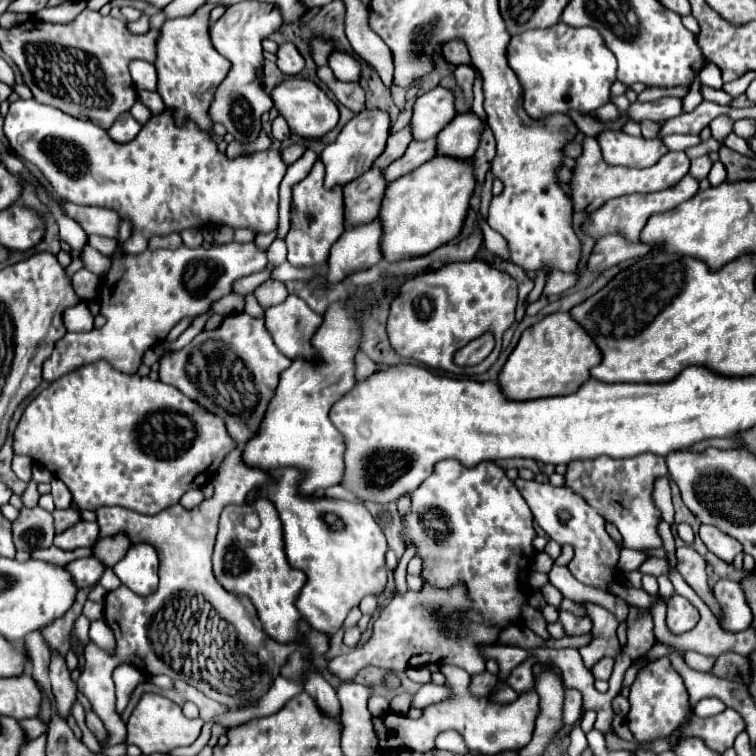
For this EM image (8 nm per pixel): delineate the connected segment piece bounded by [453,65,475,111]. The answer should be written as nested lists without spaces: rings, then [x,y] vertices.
[[[457,65],[455,71],[455,81],[459,85],[459,89],[463,91],[463,97],[465,97],[465,103],[471,111],[471,103],[473,103],[473,81],[475,81],[475,69],[471,65]]]

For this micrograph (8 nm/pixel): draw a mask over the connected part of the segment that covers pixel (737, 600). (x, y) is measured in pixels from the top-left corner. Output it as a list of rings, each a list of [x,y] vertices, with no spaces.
[[[725,578],[719,579],[713,587],[713,595],[721,607],[723,631],[731,631],[731,633],[745,631],[751,623],[751,609],[747,607],[739,583]]]

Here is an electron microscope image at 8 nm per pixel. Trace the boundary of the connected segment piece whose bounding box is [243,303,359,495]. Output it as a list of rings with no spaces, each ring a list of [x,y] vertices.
[[[349,303],[345,305],[331,305],[325,313],[323,325],[317,329],[313,337],[313,347],[319,349],[323,355],[323,365],[309,365],[303,361],[293,361],[293,365],[283,371],[279,387],[275,391],[275,397],[271,399],[261,429],[257,431],[255,437],[251,437],[243,445],[243,463],[251,467],[259,467],[263,471],[273,471],[281,467],[295,467],[301,471],[301,483],[299,483],[299,495],[313,495],[317,491],[323,491],[331,485],[337,485],[343,477],[343,437],[341,433],[333,427],[329,421],[329,409],[341,395],[345,395],[353,385],[355,385],[355,365],[353,365],[353,355],[359,349],[359,327],[353,317],[353,311]]]

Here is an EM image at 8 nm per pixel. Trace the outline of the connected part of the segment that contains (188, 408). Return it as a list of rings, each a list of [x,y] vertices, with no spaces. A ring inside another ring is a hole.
[[[97,361],[59,377],[27,405],[15,429],[13,449],[39,465],[43,463],[53,477],[61,479],[79,509],[95,511],[103,505],[121,505],[153,515],[179,503],[181,495],[191,487],[209,483],[223,459],[237,449],[237,443],[227,433],[223,419],[185,397],[177,387],[151,381],[137,373],[127,375],[109,367],[105,361]]]

